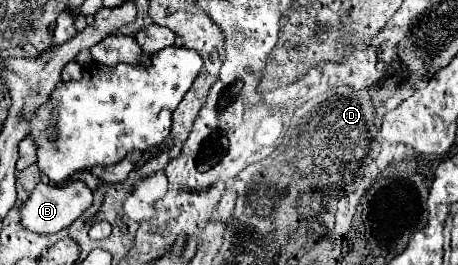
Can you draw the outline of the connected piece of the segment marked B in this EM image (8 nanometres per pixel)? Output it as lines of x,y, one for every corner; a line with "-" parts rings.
71,180
69,184
63,184
61,188
57,184
39,182
33,194
27,198
27,202
21,208
21,222
33,232
55,234
63,228
69,228
91,206
91,202
93,202
93,192
83,180

